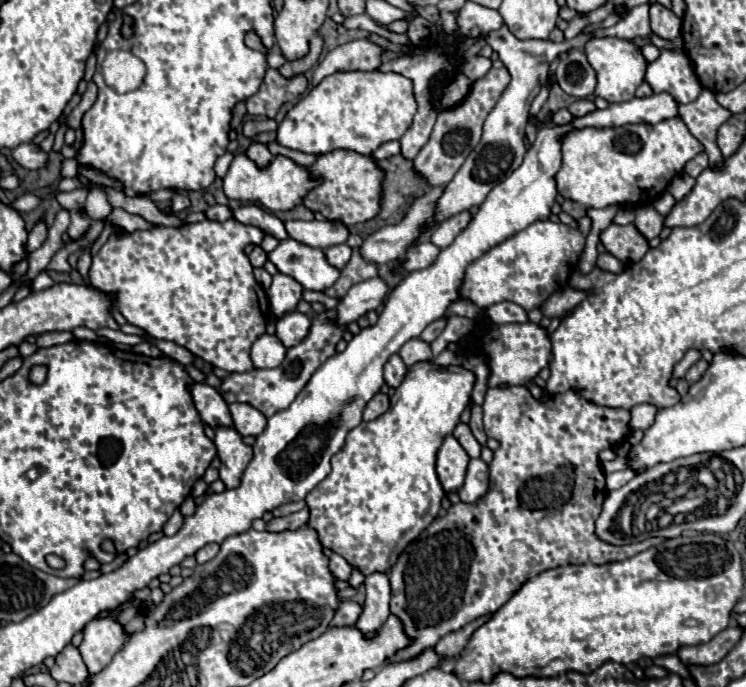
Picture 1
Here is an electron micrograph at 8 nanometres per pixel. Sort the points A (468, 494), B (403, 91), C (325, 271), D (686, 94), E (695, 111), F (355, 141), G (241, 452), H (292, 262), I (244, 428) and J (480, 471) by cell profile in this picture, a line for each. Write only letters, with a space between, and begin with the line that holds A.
A J
B F
C H
D
E
G
I

